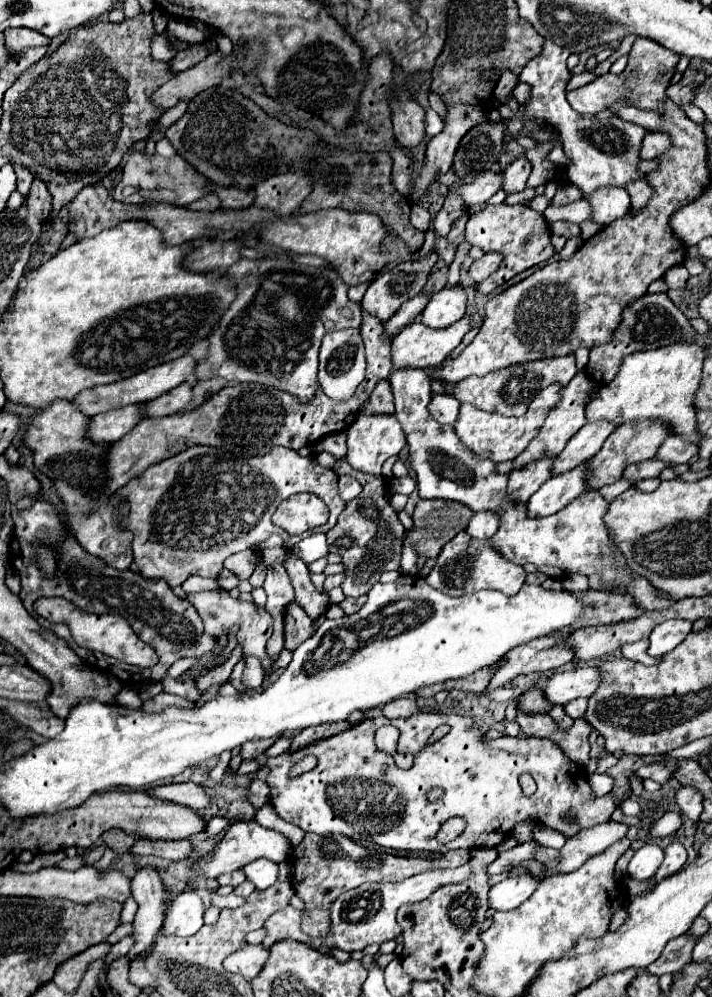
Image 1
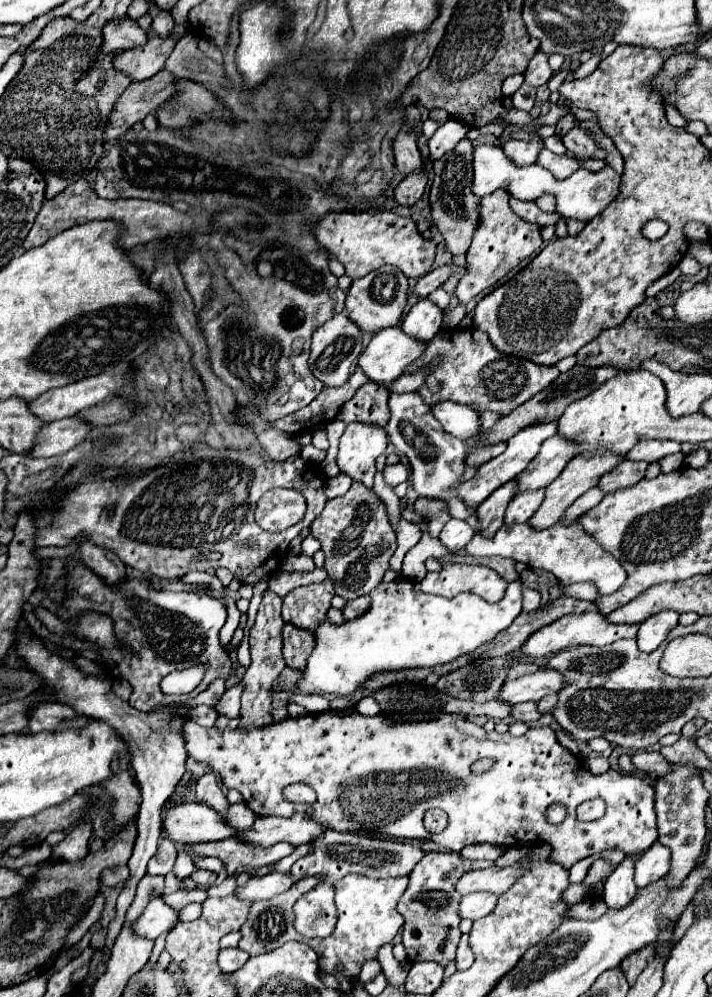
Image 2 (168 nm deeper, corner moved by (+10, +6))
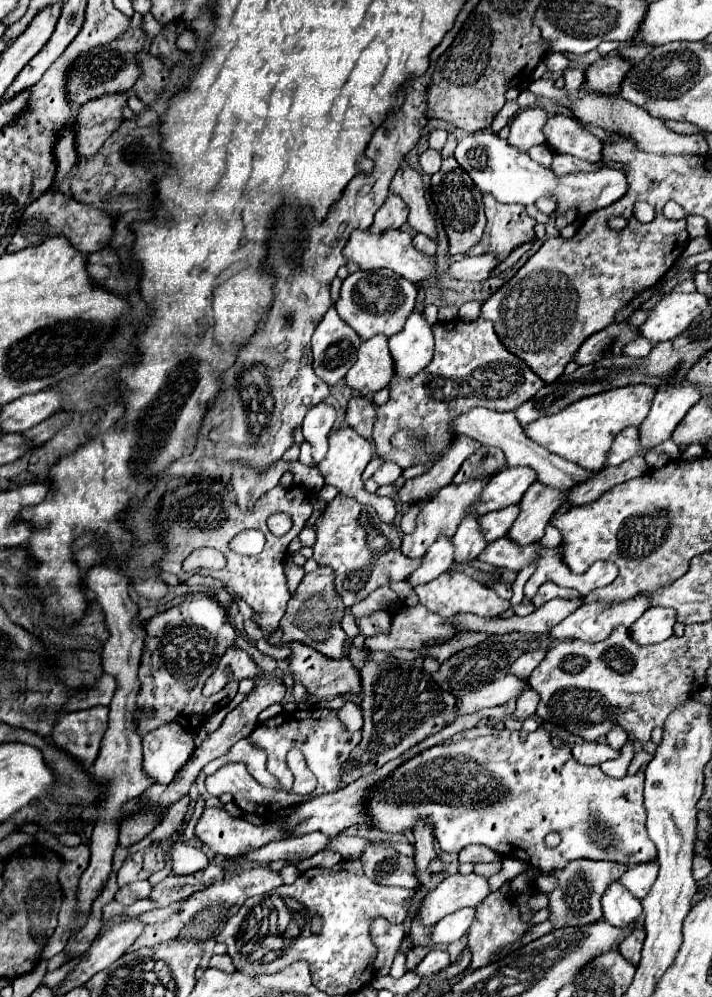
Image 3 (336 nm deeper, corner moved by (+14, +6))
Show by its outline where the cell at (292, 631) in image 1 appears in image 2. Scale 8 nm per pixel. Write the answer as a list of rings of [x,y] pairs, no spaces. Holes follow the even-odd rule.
[[[284,625],[284,659],[290,669],[304,671],[306,659],[314,649],[314,635],[308,635],[308,631],[300,631],[298,627]]]

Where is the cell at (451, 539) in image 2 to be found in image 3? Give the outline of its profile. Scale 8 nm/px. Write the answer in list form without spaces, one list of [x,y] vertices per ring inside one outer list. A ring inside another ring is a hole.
[[[440,535],[434,545],[426,551],[422,565],[408,577],[410,585],[416,587],[420,583],[428,583],[436,579],[440,573],[444,573],[450,563],[454,561],[454,551],[452,551],[452,537]]]

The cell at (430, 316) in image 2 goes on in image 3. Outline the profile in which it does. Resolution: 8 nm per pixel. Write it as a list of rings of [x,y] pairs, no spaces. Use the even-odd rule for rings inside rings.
[[[412,311],[404,329],[390,337],[390,353],[398,377],[412,377],[428,365],[434,355],[434,337],[422,311]]]

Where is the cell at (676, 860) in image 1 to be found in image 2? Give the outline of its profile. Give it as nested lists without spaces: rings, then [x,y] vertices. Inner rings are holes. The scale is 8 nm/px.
[[[658,841],[636,859],[636,875],[634,883],[638,889],[662,879],[668,873],[670,863],[670,851],[662,847]]]

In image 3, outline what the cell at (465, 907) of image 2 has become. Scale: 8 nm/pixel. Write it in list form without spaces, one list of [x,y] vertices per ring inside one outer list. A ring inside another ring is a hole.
[[[464,907],[460,911],[454,911],[452,915],[446,915],[444,919],[440,919],[440,923],[436,923],[432,933],[432,943],[438,945],[438,943],[458,941],[462,935],[466,935],[474,917],[476,917],[474,907]]]

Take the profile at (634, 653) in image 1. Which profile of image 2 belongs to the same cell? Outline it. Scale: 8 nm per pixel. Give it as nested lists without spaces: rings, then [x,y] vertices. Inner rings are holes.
[[[584,611],[580,615],[564,615],[560,617],[556,623],[550,623],[548,627],[542,627],[540,631],[536,631],[522,647],[522,655],[526,657],[544,657],[550,653],[558,653],[566,647],[576,647],[576,645],[608,645],[614,643],[618,639],[628,639],[628,637],[636,637],[638,633],[638,625],[628,625],[628,623],[610,623],[602,613],[598,611]]]

